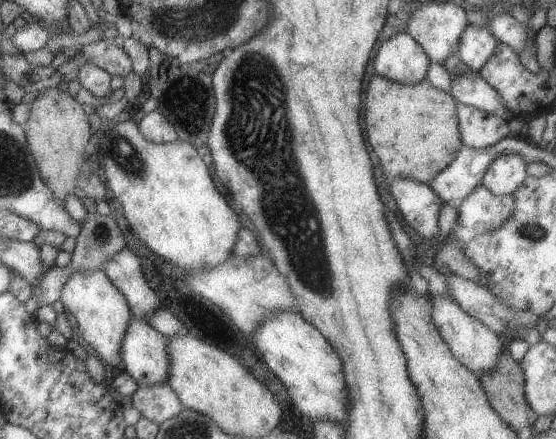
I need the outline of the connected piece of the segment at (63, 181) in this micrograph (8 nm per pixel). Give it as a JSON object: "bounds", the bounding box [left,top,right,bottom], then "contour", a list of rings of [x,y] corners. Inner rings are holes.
{"bounds":[22,88,91,203],"contour":[[[56,88],[43,90],[30,103],[28,120],[22,129],[42,182],[50,189],[55,200],[63,203],[77,187],[79,168],[86,157],[85,144],[91,137],[84,105],[74,101],[66,90],[58,91]]]}

